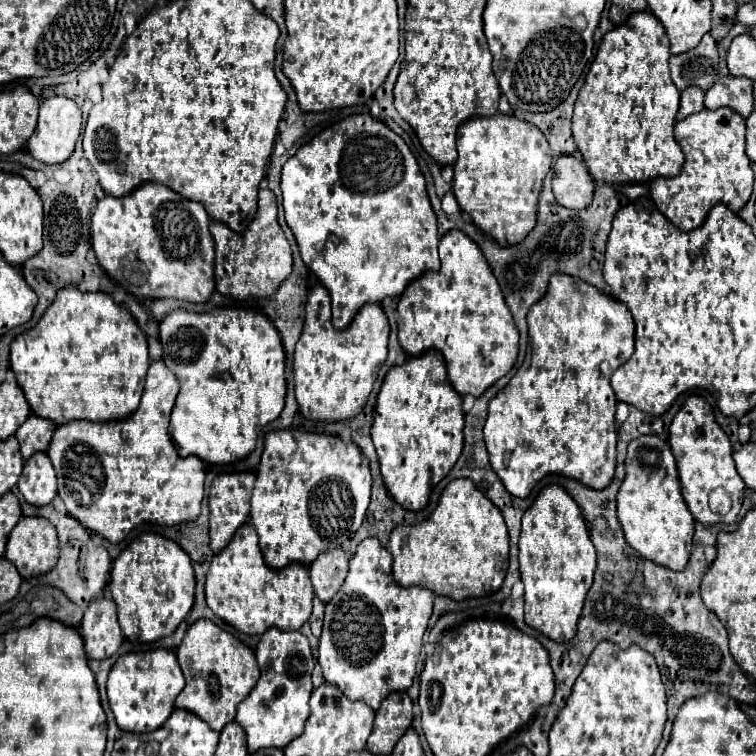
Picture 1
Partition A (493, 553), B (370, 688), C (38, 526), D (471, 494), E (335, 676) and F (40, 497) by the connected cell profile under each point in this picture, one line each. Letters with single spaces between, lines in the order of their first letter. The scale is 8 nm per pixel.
A D
B E
C
F

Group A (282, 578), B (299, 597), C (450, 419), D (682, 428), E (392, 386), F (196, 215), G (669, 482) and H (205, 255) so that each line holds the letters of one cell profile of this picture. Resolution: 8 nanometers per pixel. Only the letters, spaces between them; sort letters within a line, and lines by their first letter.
A B
C E
D
F H
G

